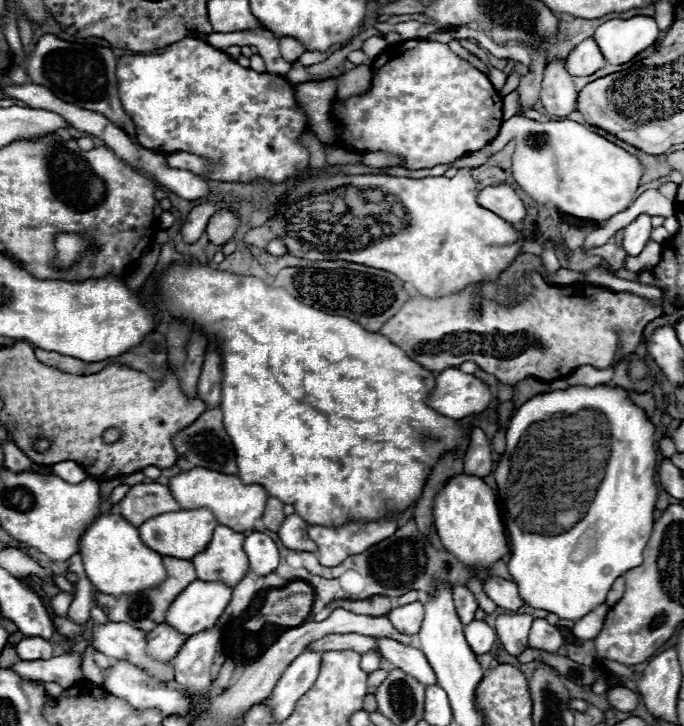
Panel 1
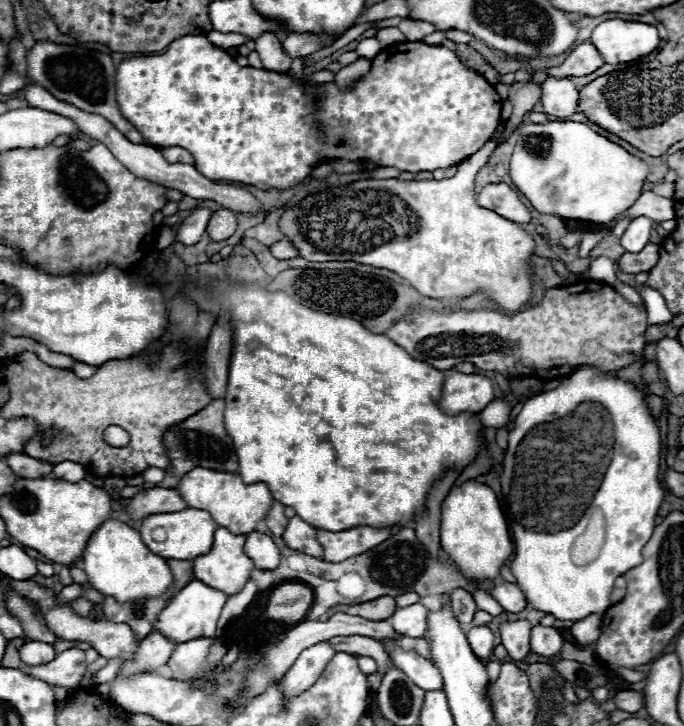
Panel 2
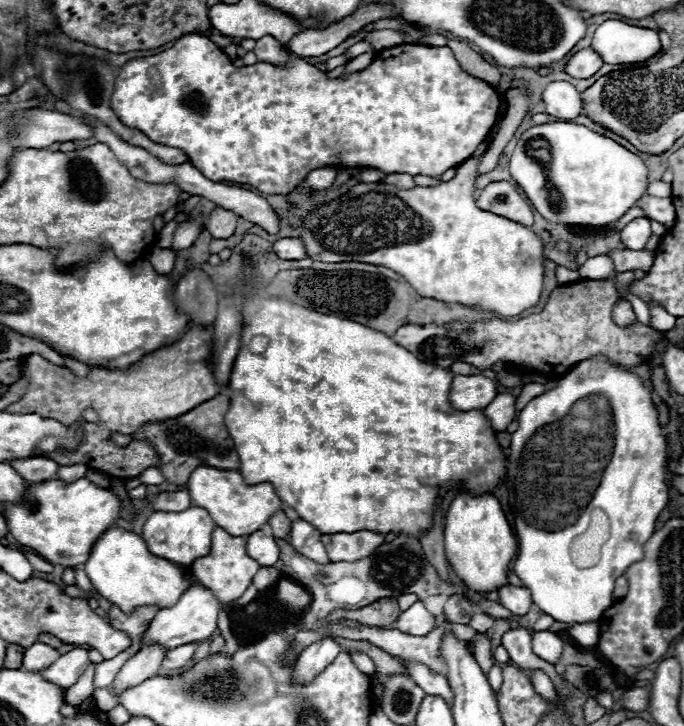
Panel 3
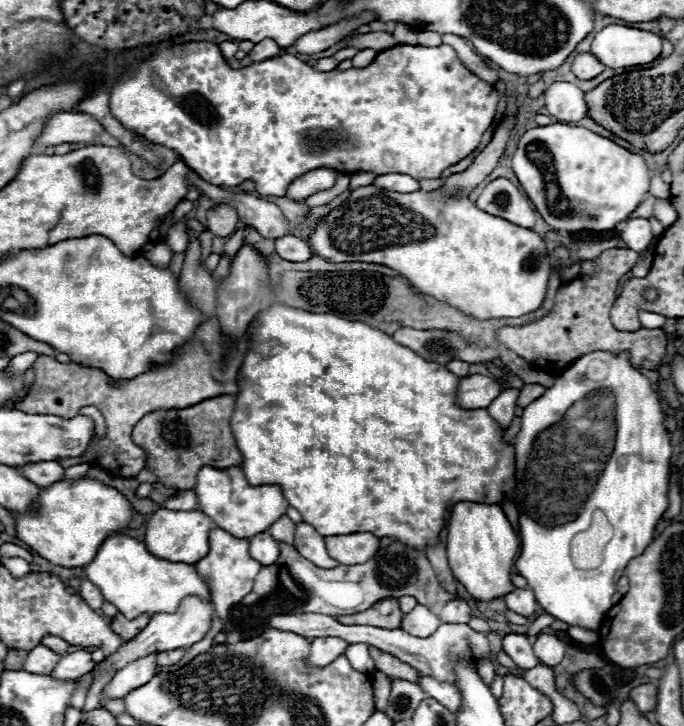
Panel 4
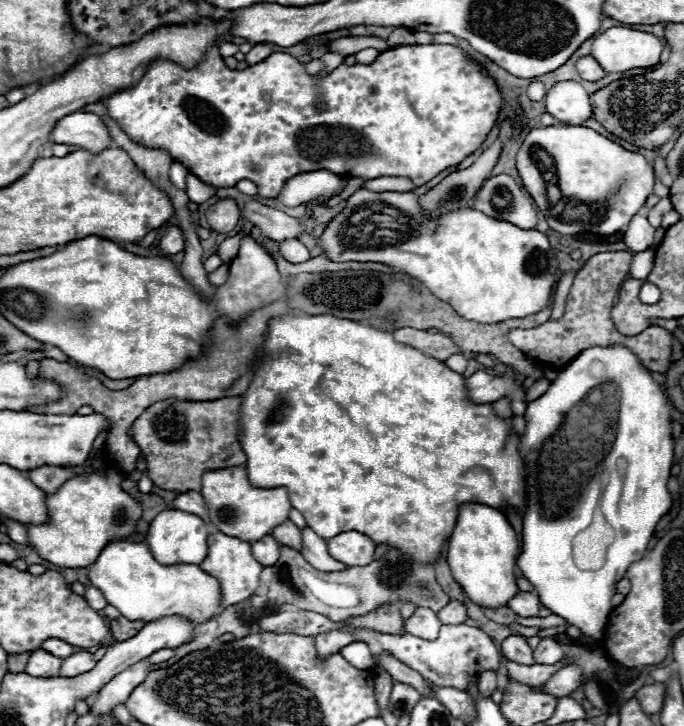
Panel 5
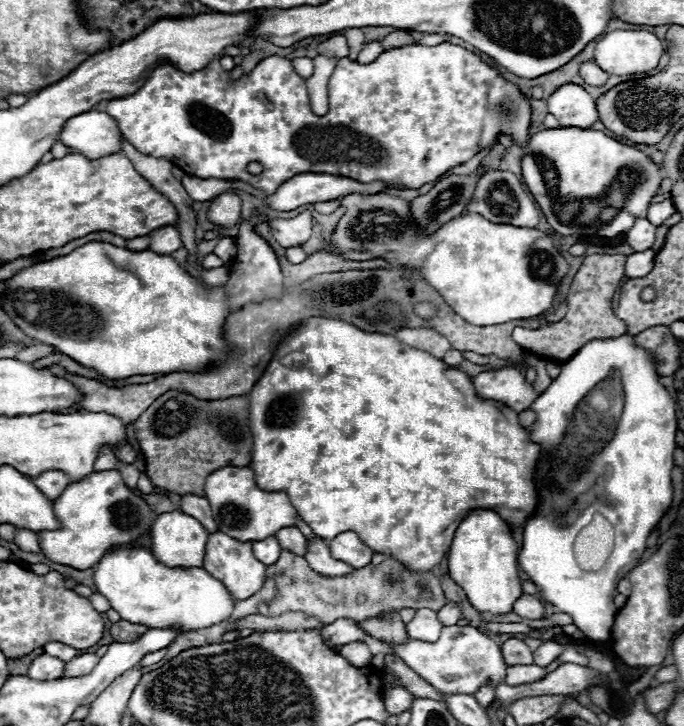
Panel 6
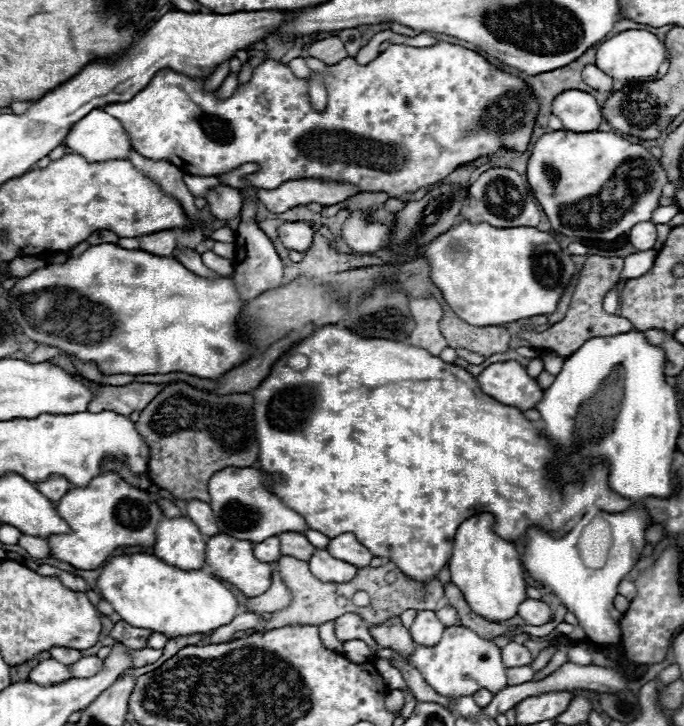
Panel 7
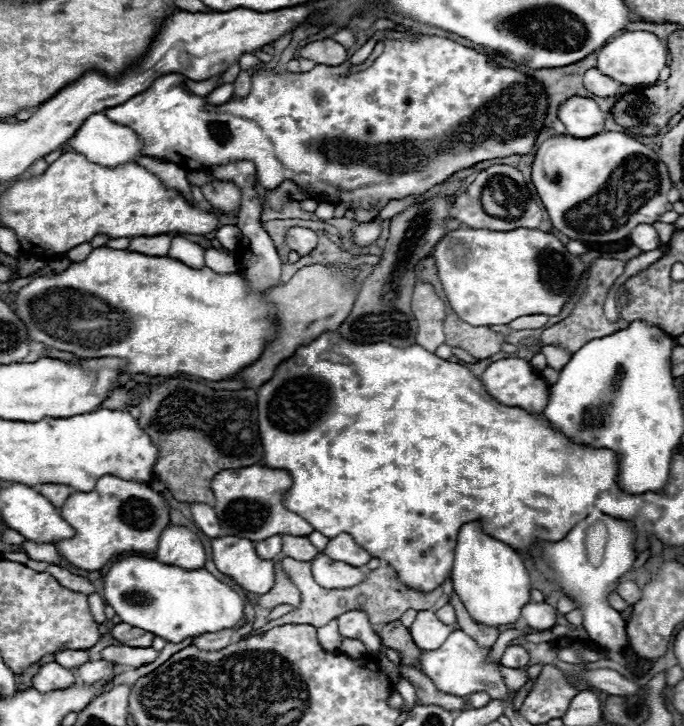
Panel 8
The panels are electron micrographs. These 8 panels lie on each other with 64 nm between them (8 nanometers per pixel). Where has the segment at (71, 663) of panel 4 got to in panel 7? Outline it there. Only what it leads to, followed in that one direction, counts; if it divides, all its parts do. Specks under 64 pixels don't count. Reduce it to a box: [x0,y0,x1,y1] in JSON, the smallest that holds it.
[70,656,102,678]

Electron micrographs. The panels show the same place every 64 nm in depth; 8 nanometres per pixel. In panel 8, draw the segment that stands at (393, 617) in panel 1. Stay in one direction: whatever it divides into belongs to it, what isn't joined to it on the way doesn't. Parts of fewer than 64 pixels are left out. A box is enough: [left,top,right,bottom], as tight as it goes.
[410,610,454,650]

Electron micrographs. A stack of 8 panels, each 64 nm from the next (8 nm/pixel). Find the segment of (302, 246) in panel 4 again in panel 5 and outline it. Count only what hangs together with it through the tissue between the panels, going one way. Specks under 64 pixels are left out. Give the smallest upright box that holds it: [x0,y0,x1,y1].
[278,238,310,264]

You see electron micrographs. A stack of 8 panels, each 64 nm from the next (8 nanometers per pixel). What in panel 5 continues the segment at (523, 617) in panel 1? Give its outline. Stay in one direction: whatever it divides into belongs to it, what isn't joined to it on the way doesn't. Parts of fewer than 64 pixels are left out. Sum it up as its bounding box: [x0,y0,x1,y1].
[502,634,534,666]

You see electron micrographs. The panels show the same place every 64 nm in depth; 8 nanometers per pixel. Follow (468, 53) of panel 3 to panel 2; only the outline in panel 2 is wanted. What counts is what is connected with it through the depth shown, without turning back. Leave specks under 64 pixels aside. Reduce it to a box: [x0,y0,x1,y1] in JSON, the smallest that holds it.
[458,44,498,84]

